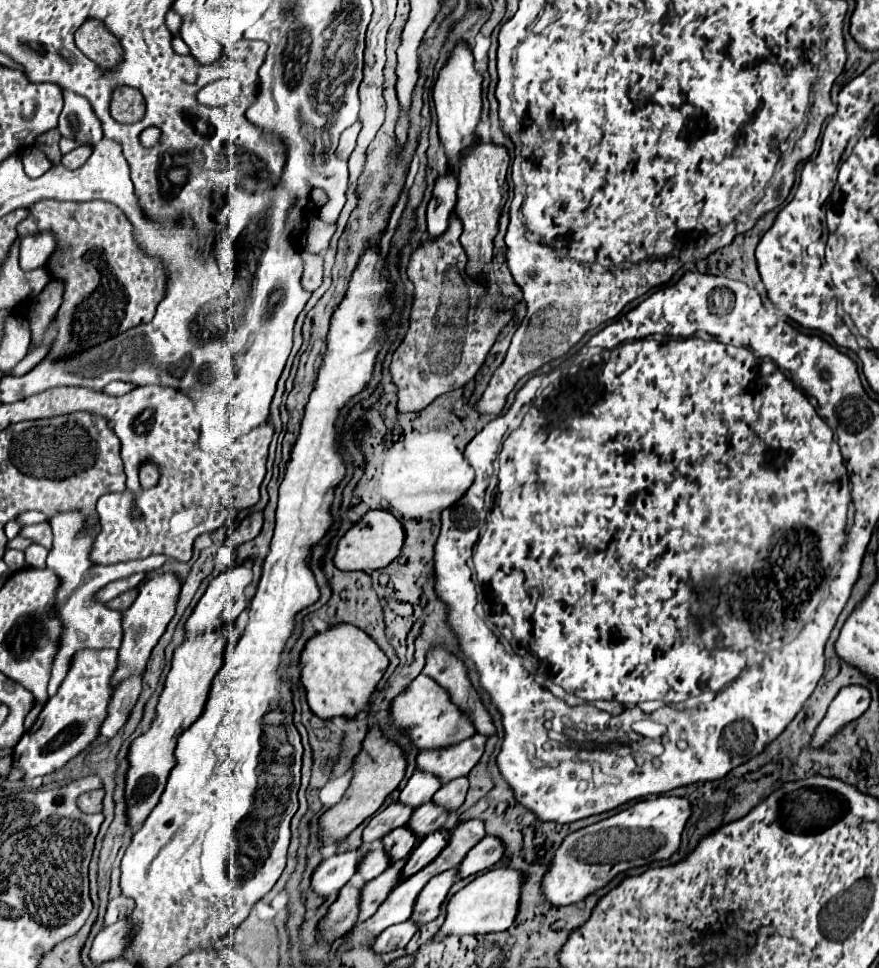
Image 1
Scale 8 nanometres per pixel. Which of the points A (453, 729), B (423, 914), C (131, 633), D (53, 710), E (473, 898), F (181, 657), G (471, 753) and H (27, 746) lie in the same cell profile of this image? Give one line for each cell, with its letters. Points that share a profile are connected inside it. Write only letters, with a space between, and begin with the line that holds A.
A
B
C
D H
E
F
G

